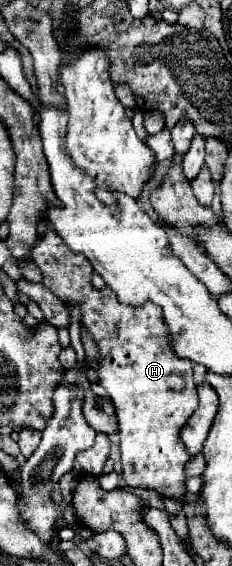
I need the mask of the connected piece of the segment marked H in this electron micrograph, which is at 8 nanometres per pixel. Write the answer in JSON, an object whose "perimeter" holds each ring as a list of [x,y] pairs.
{"perimeter":[[[38,220],[38,240],[32,246],[32,260],[42,272],[42,284],[52,290],[66,306],[68,310],[78,308],[80,310],[80,322],[84,330],[94,338],[98,346],[98,384],[106,388],[110,400],[116,408],[118,418],[118,436],[120,436],[120,450],[122,450],[122,476],[128,486],[144,486],[154,488],[162,496],[172,496],[180,500],[186,494],[184,486],[184,464],[190,460],[190,454],[186,452],[184,444],[178,442],[178,434],[186,420],[192,416],[192,412],[198,406],[198,394],[196,384],[192,380],[192,362],[186,358],[176,356],[170,334],[166,328],[166,322],[162,320],[162,308],[156,304],[142,304],[142,306],[130,306],[120,304],[118,296],[110,288],[96,290],[92,286],[92,270],[86,270],[88,260],[84,256],[78,256],[66,248],[62,238],[48,226],[48,220]]]}

